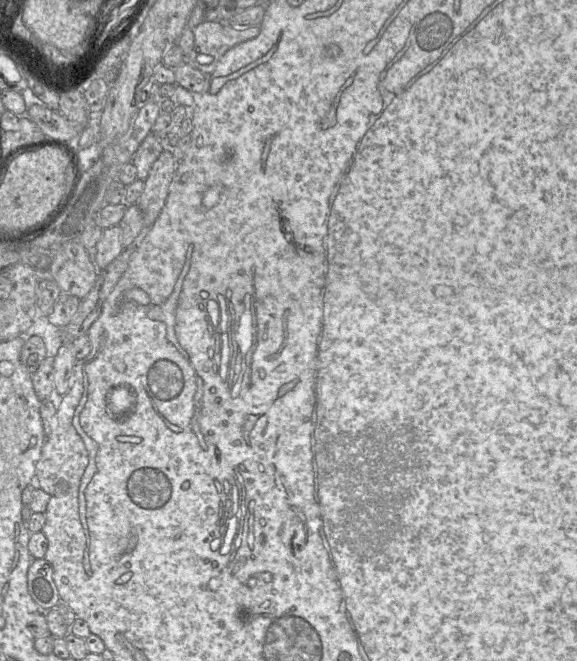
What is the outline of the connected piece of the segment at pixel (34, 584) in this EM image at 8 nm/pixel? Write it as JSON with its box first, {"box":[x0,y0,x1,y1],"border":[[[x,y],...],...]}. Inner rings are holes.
{"box":[28,558,60,610],"border":[[[44,558],[33,559],[28,569],[28,592],[33,601],[43,610],[54,609],[60,595],[54,581],[52,565]]]}

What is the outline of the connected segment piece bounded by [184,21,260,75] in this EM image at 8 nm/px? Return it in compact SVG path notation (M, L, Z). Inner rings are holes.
M203 21L195 28L191 52L184 62L193 68L212 74L220 58L237 44L251 40L260 33L260 26L234 28L225 21Z

